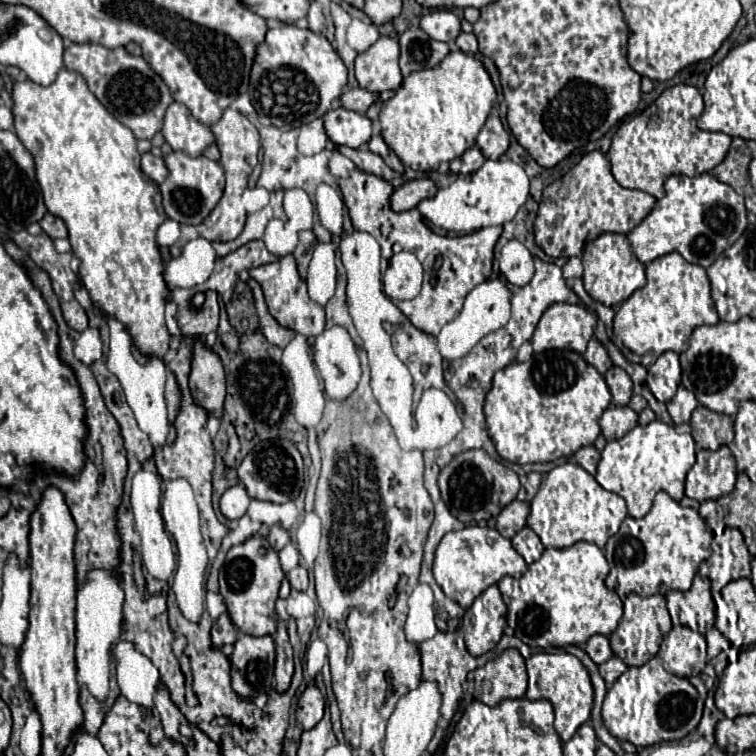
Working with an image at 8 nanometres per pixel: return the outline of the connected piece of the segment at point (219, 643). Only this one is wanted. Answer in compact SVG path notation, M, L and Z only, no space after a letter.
M226 612L220 614L220 618L216 620L216 624L212 626L212 632L210 632L214 650L222 648L224 644L234 644L236 642L236 636L238 636L238 628L232 624L230 616Z

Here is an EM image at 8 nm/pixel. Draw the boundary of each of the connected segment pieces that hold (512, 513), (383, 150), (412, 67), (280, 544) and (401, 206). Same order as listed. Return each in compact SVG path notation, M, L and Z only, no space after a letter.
M514 500L506 508L502 508L502 512L498 514L498 518L496 518L496 530L504 538L512 538L516 532L520 532L526 526L528 514L530 514L530 504Z
M372 136L372 140L368 142L368 148L370 148L374 154L382 156L382 158L386 158L386 156L390 154L390 148L388 148L386 142L382 140L382 136Z
M410 28L400 36L400 50L400 68L402 76L406 78L410 72L436 68L450 52L450 46L446 42L432 40L420 28Z
M272 526L270 528L270 534L268 534L268 542L270 542L270 546L276 550L276 552L280 552L288 542L290 542L290 534L282 528L282 526Z
M430 178L404 182L400 188L396 188L392 192L390 208L394 208L394 212L404 212L404 210L416 208L420 200L432 198L436 192L438 192L438 188L436 188L436 184Z

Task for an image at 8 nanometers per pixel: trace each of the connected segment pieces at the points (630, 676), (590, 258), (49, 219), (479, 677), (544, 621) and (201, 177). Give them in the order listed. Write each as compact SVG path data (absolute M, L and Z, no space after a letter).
M654 656L640 668L628 668L614 682L602 704L602 720L608 732L620 742L628 740L634 746L654 746L658 742L682 740L692 732L702 718L702 706L704 702L696 688L686 678L666 672L662 660Z
M602 234L584 248L584 288L586 292L604 306L618 308L634 290L642 288L646 284L644 276L644 264L630 252L630 244L626 234Z
M50 212L40 220L40 226L50 238L68 238L68 230L66 230L64 222L60 218L52 216Z
M504 650L486 666L467 675L467 691L476 700L494 706L506 698L524 698L526 694L526 668L518 650Z
M576 542L570 548L546 548L542 558L532 562L522 578L504 576L498 582L502 598L508 606L508 626L514 634L528 646L550 648L550 646L568 646L568 644L586 644L594 634L612 634L622 618L622 600L616 592L608 590L604 580L610 572L610 566L604 558L604 552L592 542Z
M172 152L170 156L164 158L170 174L168 178L160 184L162 192L162 206L168 218L176 220L178 224L200 224L218 204L224 192L224 170L218 162L208 160L206 156L192 158L184 152Z

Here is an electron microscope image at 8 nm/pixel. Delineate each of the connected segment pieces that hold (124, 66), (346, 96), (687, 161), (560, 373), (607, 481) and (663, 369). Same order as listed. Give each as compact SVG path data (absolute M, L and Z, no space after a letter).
M70 44L64 50L64 68L82 74L90 92L116 120L128 126L136 138L150 140L156 132L160 132L166 108L174 102L174 98L164 80L142 56L128 54L124 46L110 50L100 44Z
M352 88L342 94L342 106L348 110L354 110L358 114L364 114L376 100L380 98L378 92L366 92L366 88Z
M676 84L664 90L644 112L624 122L612 136L612 146L608 150L616 182L624 188L644 190L654 198L662 198L668 176L700 176L718 166L724 160L732 138L722 132L700 130L696 124L702 110L702 94L690 84Z
M548 350L542 356L534 356L528 362L512 362L494 374L494 386L486 396L484 414L488 424L488 434L494 440L498 454L516 464L528 462L550 462L560 456L570 456L582 446L594 444L600 434L598 418L610 406L610 390L604 378L590 366L578 352Z
M654 420L648 426L636 426L626 436L606 444L598 464L596 482L604 490L622 496L628 504L628 514L632 518L642 518L652 508L654 496L660 490L668 492L676 502L684 498L684 480L694 460L696 456L692 436L678 434L674 426Z
M664 352L654 364L648 366L646 384L660 402L670 402L681 383L682 368L676 352Z

